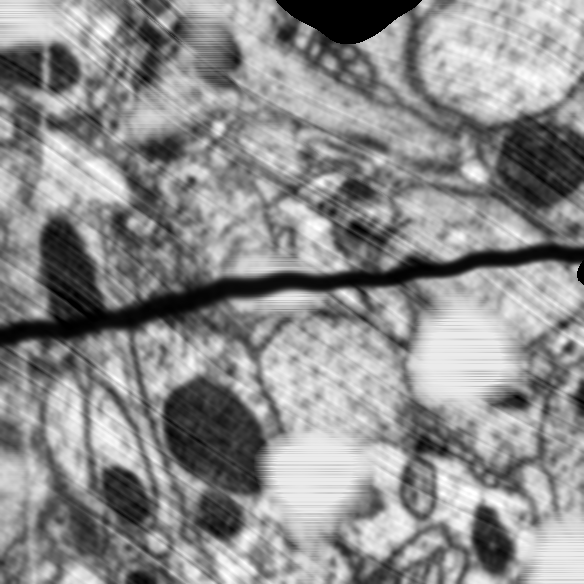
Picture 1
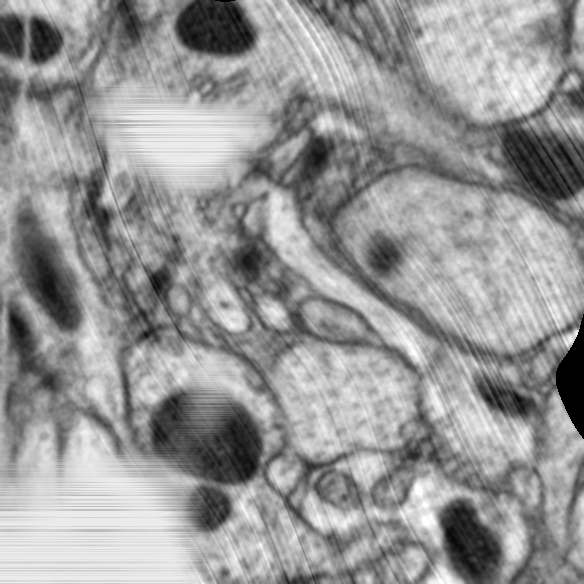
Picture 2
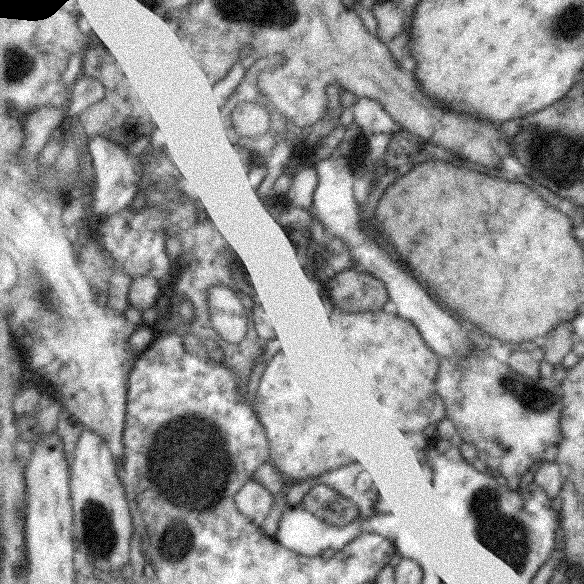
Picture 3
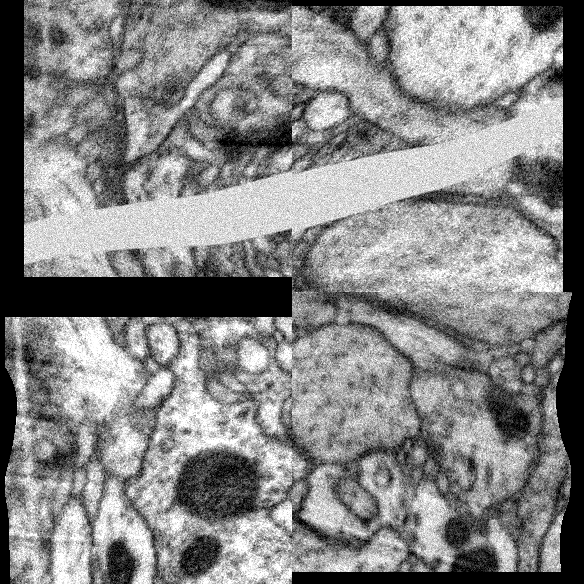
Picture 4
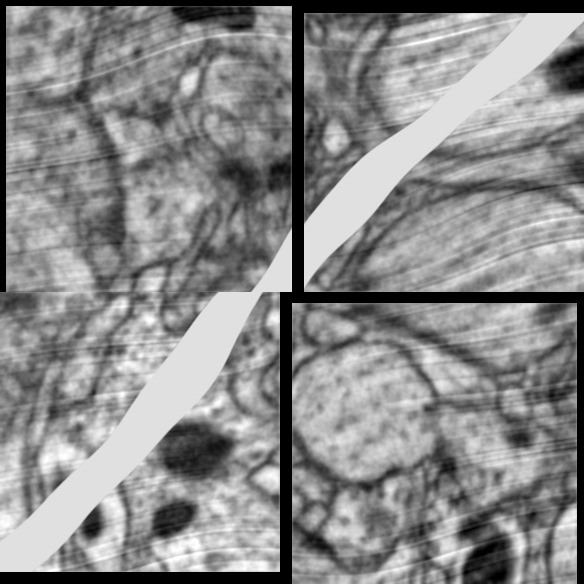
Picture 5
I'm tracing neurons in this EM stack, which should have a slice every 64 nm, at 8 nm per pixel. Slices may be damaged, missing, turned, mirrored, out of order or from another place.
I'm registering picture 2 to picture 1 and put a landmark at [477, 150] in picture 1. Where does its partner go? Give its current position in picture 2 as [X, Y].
[475, 140]

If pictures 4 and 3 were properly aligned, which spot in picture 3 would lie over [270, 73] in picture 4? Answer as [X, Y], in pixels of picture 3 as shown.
[278, 94]

